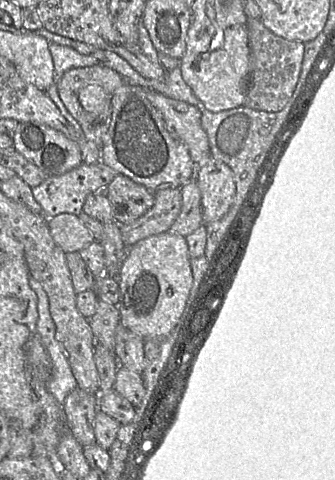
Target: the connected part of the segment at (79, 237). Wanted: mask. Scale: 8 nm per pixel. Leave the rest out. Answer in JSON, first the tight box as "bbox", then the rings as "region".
{"bbox":[48,213,94,253],"region":[[[62,213],[48,219],[51,236],[65,253],[79,252],[94,241],[94,236],[80,217]]]}

